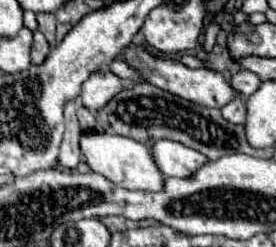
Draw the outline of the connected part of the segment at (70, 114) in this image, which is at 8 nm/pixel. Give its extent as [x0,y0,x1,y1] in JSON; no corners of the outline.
[60,101,82,169]

